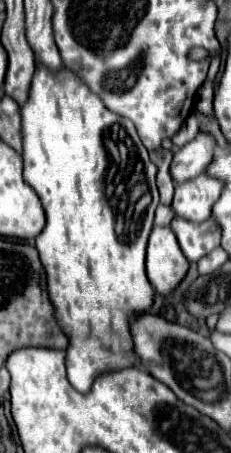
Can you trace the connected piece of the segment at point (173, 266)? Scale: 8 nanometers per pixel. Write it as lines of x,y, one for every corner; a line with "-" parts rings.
154,227
146,255
146,273
152,287
166,295
182,281
186,271
188,261
178,247
174,231
170,227

